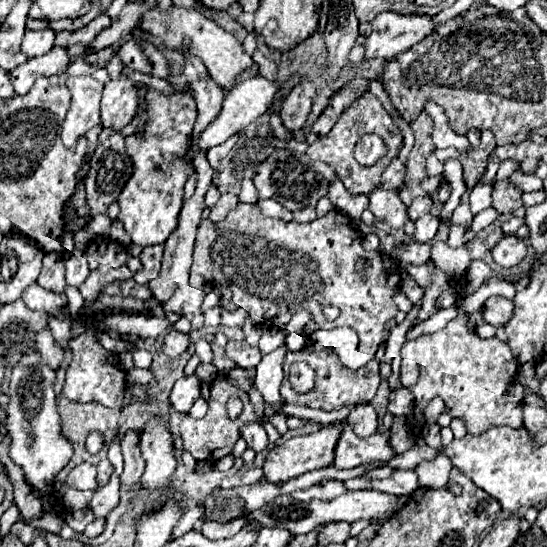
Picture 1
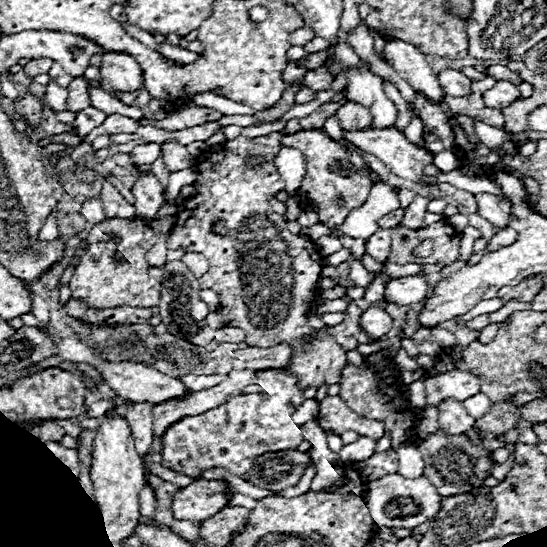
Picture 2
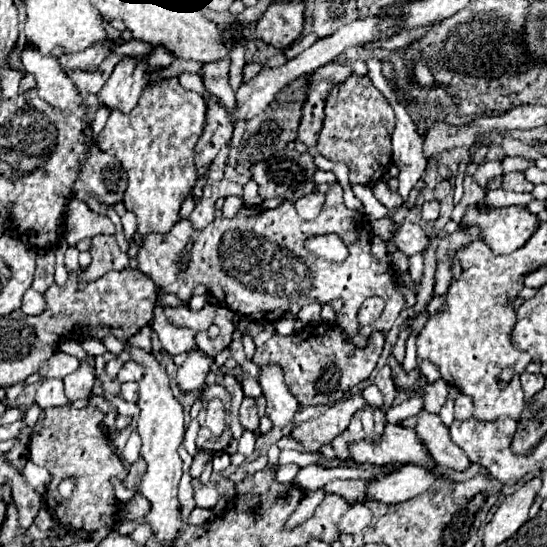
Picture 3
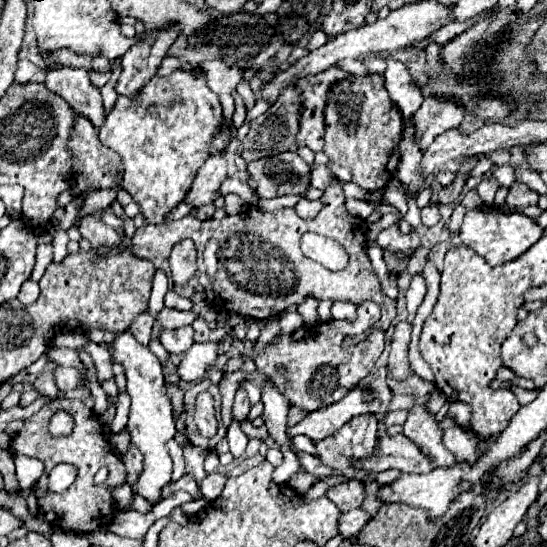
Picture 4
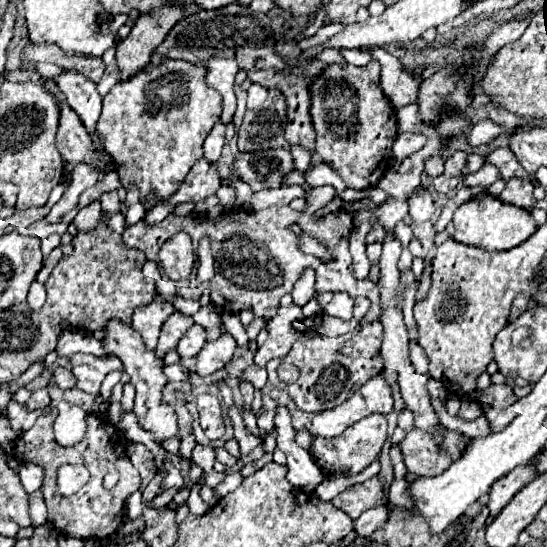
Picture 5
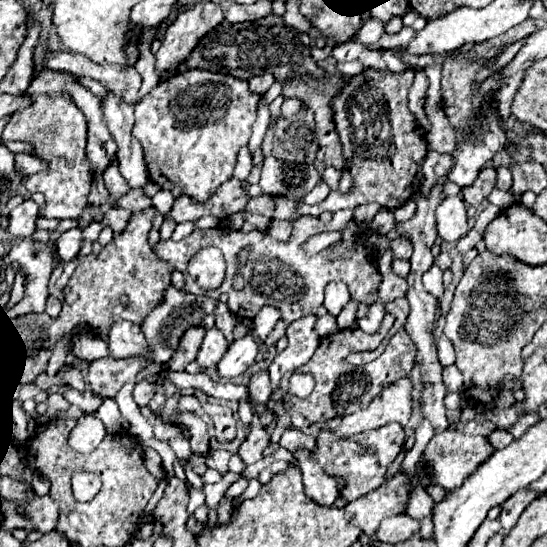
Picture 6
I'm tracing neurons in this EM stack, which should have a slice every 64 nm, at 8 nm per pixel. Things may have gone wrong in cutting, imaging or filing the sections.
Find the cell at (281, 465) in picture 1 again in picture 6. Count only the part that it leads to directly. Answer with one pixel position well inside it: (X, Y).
(395, 405)

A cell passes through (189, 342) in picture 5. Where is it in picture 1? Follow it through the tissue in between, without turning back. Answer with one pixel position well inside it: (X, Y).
(176, 343)

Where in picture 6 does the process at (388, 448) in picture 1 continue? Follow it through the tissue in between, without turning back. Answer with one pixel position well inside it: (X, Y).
(453, 456)

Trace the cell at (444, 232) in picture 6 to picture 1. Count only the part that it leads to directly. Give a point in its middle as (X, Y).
(426, 229)

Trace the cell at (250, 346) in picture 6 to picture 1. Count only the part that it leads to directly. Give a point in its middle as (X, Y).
(185, 392)

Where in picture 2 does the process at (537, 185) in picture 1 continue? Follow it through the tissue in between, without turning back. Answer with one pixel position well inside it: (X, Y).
(56, 95)

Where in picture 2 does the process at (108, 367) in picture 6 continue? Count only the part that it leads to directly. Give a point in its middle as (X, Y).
(457, 413)

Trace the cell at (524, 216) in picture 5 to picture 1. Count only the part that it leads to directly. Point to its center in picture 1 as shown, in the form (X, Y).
(512, 250)

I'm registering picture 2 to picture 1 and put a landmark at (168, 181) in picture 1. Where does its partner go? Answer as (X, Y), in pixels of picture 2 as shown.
(252, 411)

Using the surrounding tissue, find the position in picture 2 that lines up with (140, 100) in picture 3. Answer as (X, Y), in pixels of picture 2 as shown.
(193, 481)

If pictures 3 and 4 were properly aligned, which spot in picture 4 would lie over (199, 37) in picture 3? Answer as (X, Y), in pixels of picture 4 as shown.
(209, 36)

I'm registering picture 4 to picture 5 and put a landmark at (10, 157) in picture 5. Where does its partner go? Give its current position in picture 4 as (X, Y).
(17, 160)

